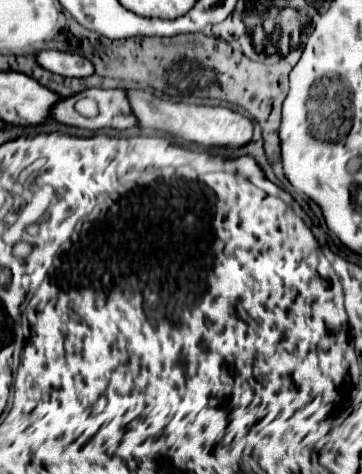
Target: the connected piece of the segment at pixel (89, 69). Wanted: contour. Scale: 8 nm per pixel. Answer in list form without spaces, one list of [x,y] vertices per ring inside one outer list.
[[[41,50],[35,54],[35,62],[59,76],[75,76],[75,78],[85,78],[93,74],[93,64],[85,60],[83,56],[61,52],[61,50]]]

